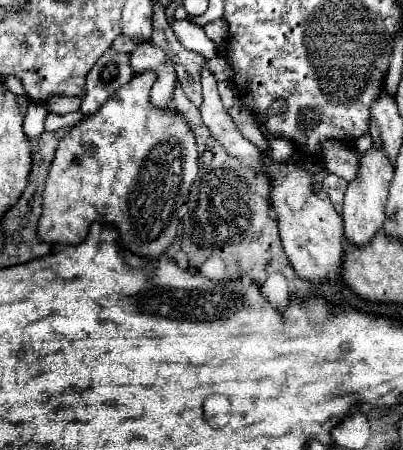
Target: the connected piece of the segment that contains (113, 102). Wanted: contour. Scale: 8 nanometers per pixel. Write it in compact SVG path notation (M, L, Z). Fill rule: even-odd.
M155 72L135 74L131 82L121 86L93 116L83 118L69 130L57 146L49 176L43 190L43 212L37 222L37 240L47 244L80 244L93 222L113 224L119 232L121 246L143 258L159 258L165 254L177 234L181 220L179 210L187 202L189 188L197 176L197 144L193 132L181 114L159 110L149 102L149 90Z

